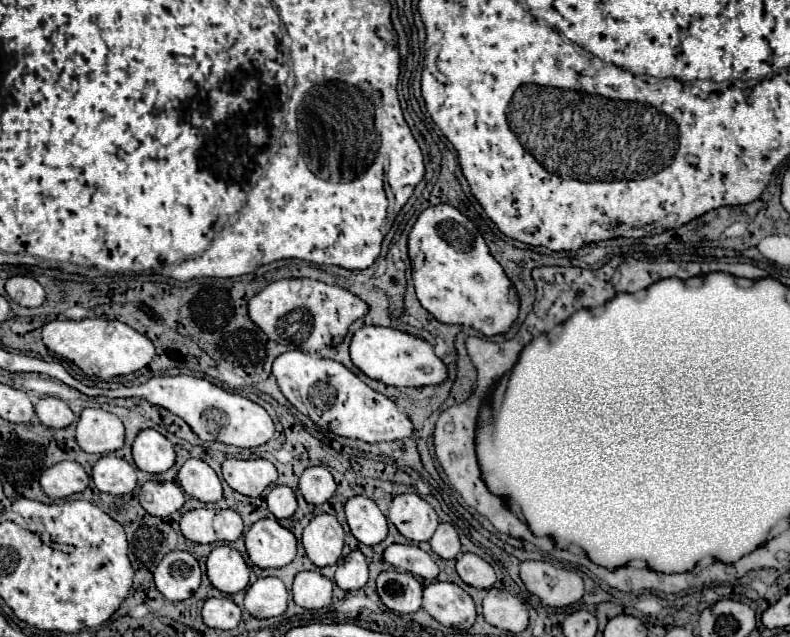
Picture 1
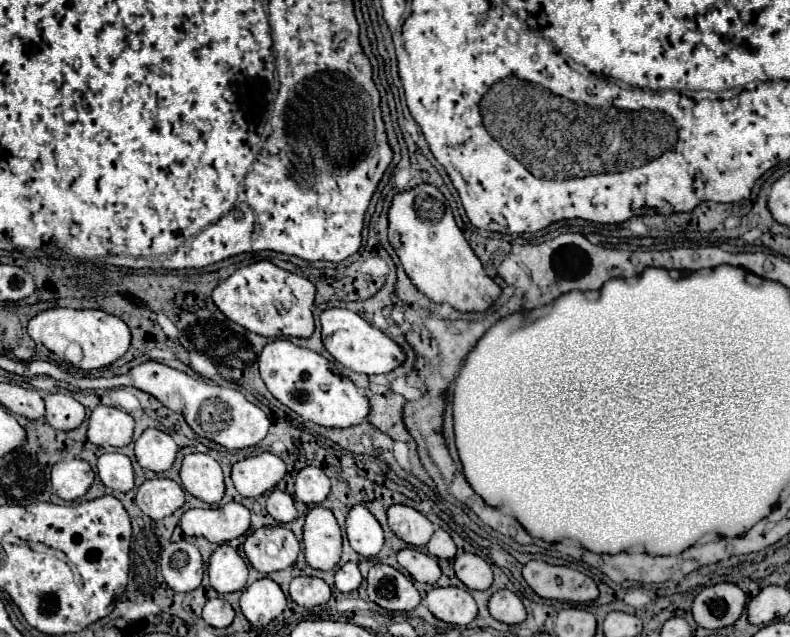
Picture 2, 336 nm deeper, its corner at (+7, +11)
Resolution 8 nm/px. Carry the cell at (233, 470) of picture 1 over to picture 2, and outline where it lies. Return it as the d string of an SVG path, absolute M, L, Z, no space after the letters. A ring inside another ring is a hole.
M262 452L258 456L244 458L232 466L232 482L242 496L254 498L274 488L286 474L286 464L270 454Z

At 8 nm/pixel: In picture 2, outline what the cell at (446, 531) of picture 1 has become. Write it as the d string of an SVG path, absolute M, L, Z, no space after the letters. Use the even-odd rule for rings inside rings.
M438 528L438 530L432 534L432 538L430 538L430 542L428 542L426 548L428 548L428 552L430 552L432 556L436 556L436 558L446 558L446 560L450 560L450 558L456 556L456 546L454 546L450 534L448 534L446 530L442 530L442 528Z

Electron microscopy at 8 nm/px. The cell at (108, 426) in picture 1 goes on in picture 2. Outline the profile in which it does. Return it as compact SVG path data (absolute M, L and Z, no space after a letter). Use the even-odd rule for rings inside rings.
M96 406L88 418L88 440L96 446L122 448L132 442L134 418L112 406Z

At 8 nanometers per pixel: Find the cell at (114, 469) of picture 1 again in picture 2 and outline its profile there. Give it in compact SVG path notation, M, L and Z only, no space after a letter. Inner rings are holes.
M120 452L102 454L98 458L98 476L100 476L102 484L112 490L128 492L134 488L132 462L128 456L124 456Z

